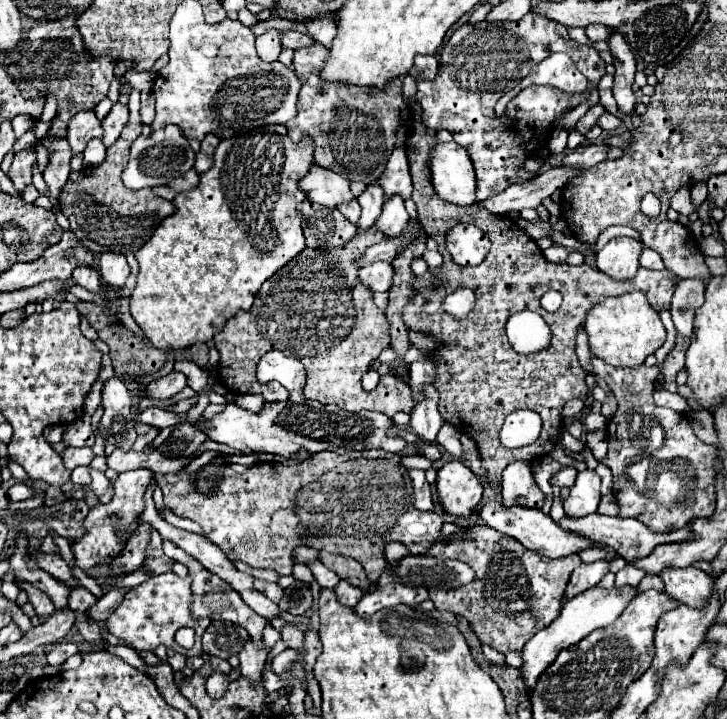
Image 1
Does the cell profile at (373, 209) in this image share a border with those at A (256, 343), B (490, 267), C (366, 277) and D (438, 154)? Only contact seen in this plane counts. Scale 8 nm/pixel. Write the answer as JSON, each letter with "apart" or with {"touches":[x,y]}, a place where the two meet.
{"A":{"touches":[364,232]},"B":"apart","C":"apart","D":"apart"}

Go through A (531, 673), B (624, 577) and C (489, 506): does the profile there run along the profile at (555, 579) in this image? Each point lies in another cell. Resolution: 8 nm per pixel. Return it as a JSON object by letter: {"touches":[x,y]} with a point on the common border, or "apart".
{"A":{"touches":[543,627]},"B":"apart","C":{"touches":[525,546]}}

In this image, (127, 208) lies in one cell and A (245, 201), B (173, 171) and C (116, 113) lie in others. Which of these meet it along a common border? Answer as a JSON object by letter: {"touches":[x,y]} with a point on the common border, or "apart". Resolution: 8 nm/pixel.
{"A":{"touches":[157,226]},"B":{"touches":[126,165]},"C":{"touches":[123,126]}}

